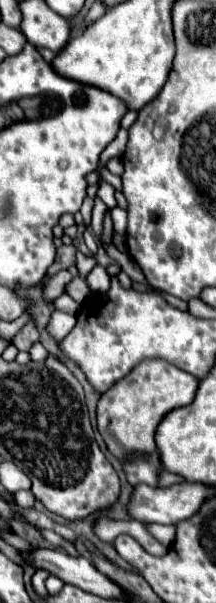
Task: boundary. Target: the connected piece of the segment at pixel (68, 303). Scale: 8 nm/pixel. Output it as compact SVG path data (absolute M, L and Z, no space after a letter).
M63 293L59 299L55 299L55 307L59 311L66 311L72 315L76 315L77 311L79 311L79 305L67 293Z

